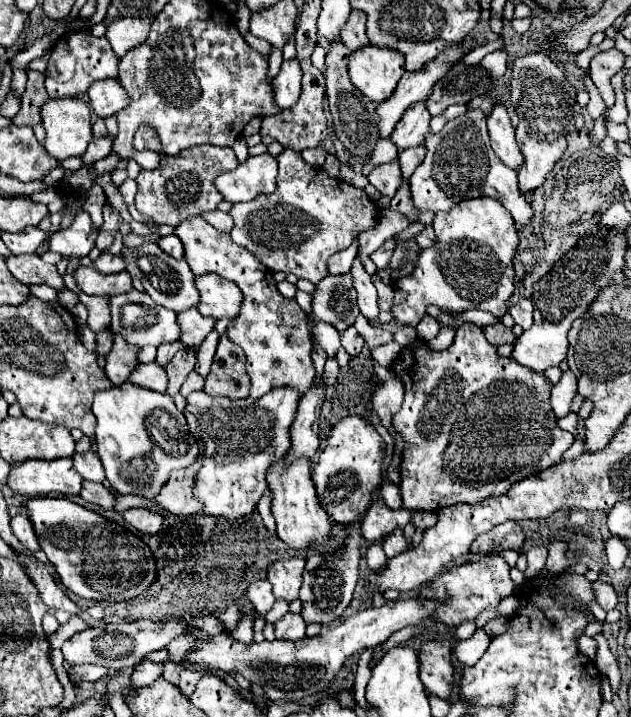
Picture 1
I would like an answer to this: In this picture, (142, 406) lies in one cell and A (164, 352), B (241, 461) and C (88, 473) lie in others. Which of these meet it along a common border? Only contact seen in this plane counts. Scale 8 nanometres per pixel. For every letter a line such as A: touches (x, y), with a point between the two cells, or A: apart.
A: apart
B: touches (192, 434)
C: touches (102, 465)

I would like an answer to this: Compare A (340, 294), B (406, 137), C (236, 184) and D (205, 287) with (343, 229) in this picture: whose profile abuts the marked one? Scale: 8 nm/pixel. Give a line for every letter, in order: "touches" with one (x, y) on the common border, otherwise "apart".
A: touches (322, 279)
B: apart
C: touches (264, 195)
D: apart

